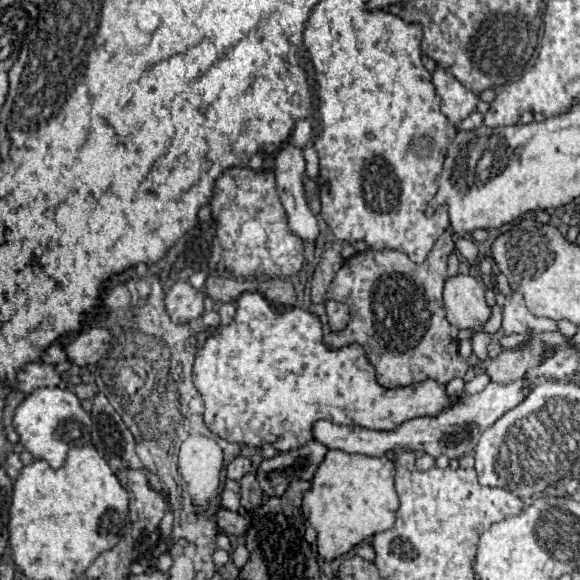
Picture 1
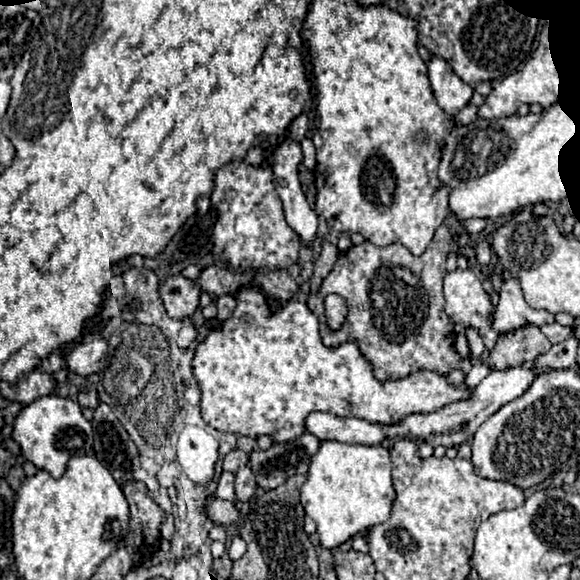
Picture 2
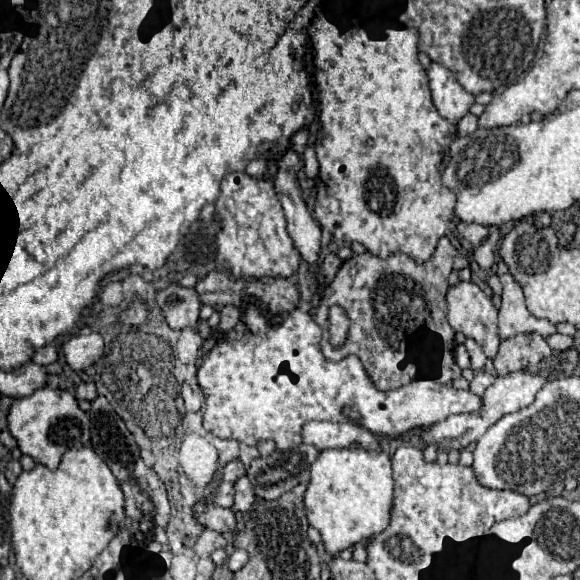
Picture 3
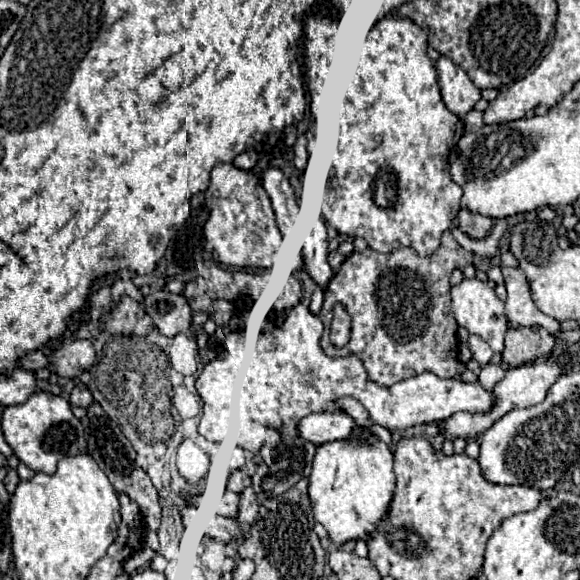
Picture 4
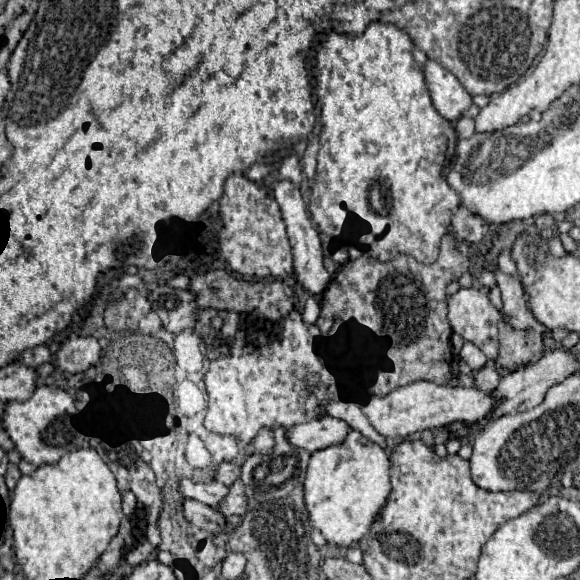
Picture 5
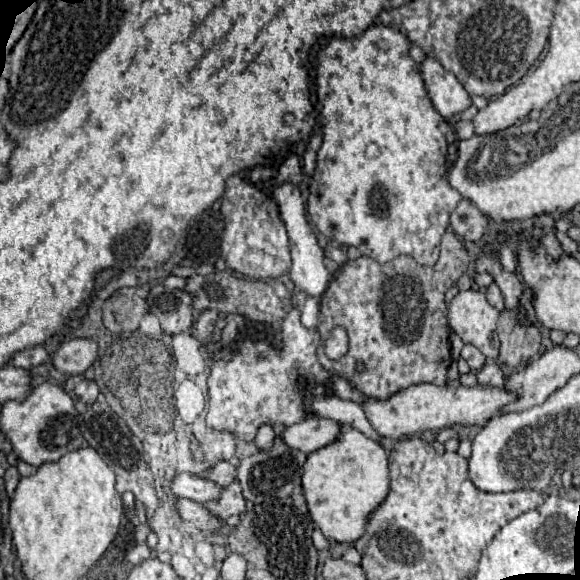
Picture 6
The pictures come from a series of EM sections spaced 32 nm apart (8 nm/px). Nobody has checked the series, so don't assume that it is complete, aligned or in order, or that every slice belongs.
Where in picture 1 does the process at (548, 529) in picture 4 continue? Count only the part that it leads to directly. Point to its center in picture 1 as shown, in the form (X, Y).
(520, 558)

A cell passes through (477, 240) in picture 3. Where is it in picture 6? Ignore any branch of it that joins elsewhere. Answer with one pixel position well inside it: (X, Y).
(470, 224)

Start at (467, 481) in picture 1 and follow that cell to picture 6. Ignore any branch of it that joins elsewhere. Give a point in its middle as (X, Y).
(430, 532)

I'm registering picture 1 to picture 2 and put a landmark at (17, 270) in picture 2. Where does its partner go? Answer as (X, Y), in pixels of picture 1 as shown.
(15, 261)

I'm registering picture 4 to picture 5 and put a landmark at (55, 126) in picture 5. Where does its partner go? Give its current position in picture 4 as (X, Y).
(44, 131)

